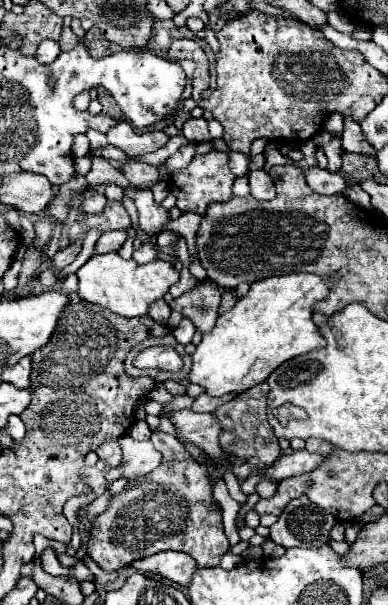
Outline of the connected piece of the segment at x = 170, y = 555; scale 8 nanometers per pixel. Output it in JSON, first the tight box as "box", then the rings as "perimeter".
{"box":[131,551,199,587],"perimeter":[[[163,551],[151,557],[139,559],[131,563],[131,567],[143,573],[157,573],[181,587],[187,587],[187,583],[191,583],[191,575],[195,575],[195,571],[199,569],[195,559],[191,559],[191,555],[183,551]]]}

